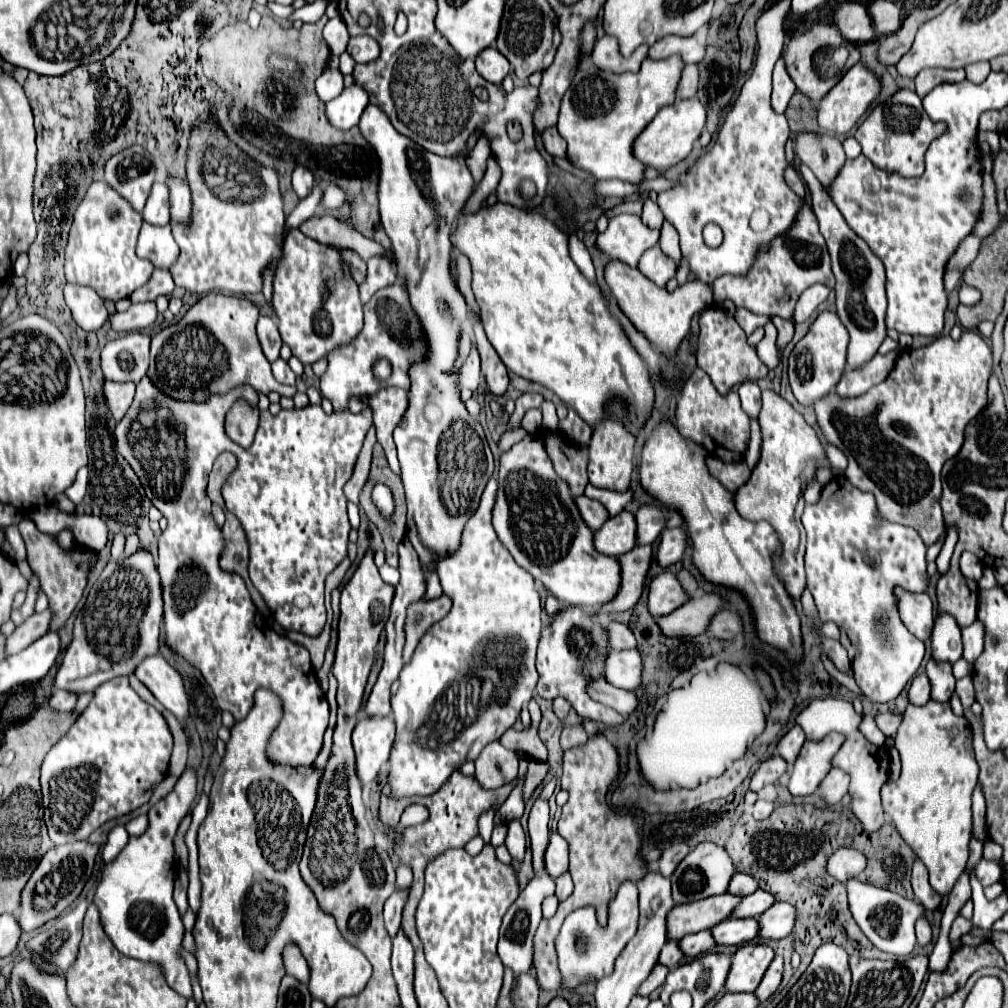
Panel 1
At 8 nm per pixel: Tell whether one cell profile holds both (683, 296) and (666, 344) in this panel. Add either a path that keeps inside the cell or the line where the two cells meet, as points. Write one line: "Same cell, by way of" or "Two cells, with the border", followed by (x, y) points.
Same cell, by way of (671, 321)

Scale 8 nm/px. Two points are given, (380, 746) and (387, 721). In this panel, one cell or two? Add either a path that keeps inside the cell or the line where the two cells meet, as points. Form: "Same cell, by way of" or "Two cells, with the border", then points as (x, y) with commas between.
Same cell, by way of (378, 734)

